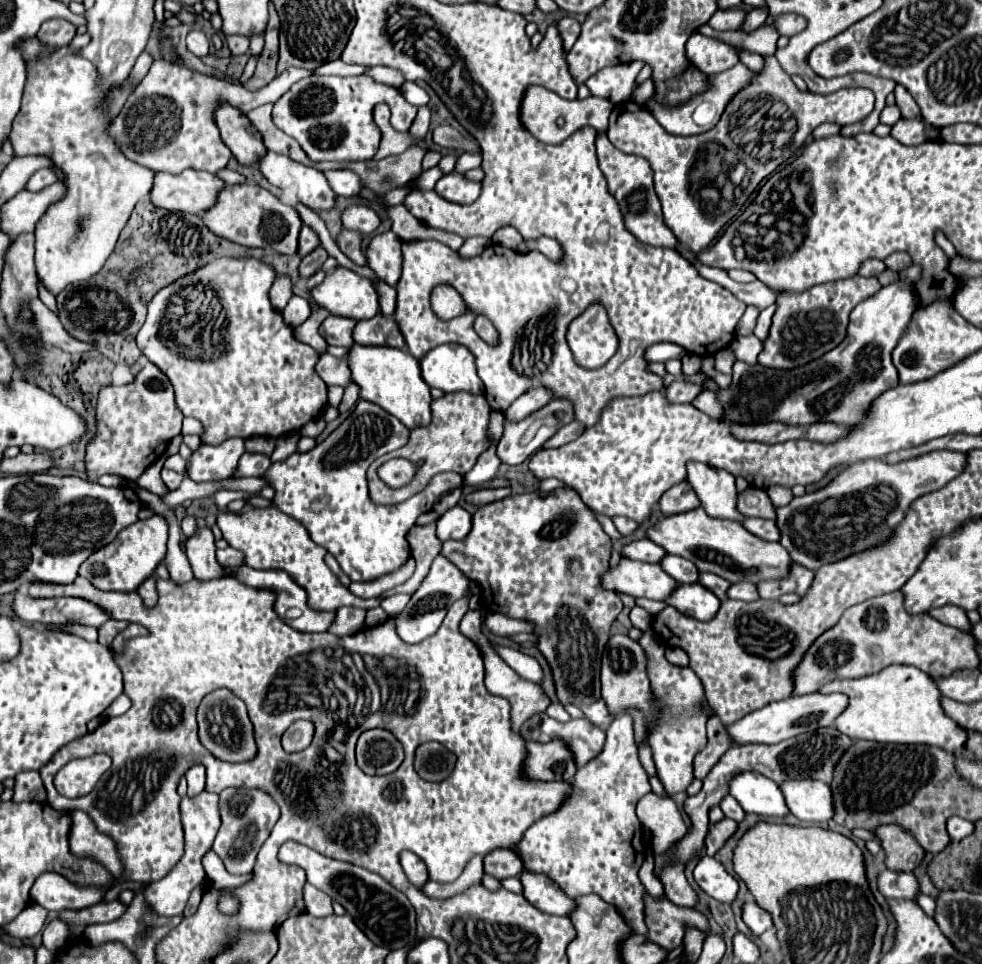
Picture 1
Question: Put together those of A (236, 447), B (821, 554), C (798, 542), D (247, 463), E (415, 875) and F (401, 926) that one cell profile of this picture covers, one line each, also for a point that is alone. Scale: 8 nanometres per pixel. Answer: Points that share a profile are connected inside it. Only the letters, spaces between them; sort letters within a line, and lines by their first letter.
A
B C
D
E
F

